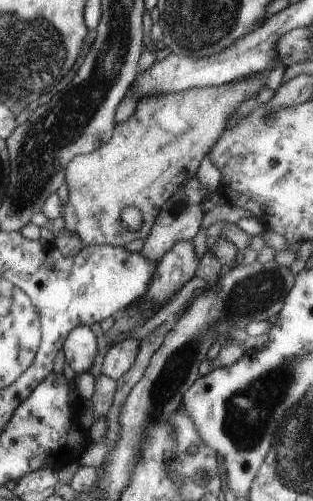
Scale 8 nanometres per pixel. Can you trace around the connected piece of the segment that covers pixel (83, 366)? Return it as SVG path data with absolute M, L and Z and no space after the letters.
M77 326L64 339L64 361L78 375L89 371L95 357L95 335L89 326Z

